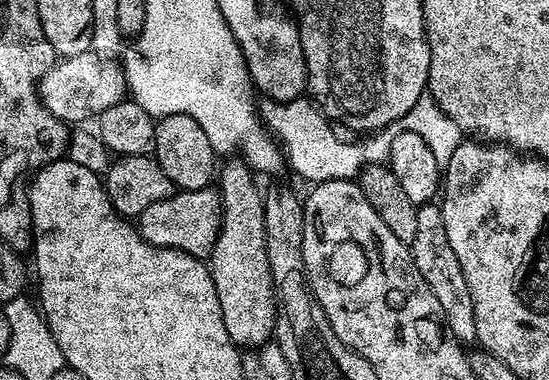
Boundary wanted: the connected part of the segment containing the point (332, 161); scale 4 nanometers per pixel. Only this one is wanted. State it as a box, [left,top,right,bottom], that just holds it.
[258,96,404,183]

